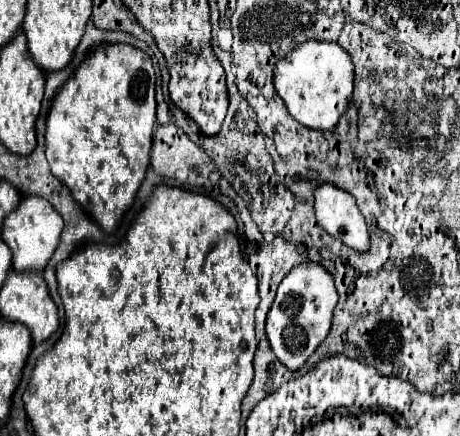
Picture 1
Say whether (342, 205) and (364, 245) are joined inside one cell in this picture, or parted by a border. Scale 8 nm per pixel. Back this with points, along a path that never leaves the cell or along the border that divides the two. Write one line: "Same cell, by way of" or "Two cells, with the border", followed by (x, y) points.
Same cell, by way of (353, 225)

